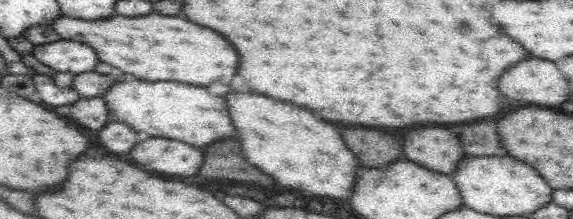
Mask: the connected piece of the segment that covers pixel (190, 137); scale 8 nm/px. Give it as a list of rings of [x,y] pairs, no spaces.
[[[126,76],[114,80],[100,96],[109,119],[128,125],[136,133],[146,133],[154,138],[176,139],[192,147],[204,146],[218,137],[235,137],[224,99],[210,95],[205,87],[176,81],[147,82]]]

